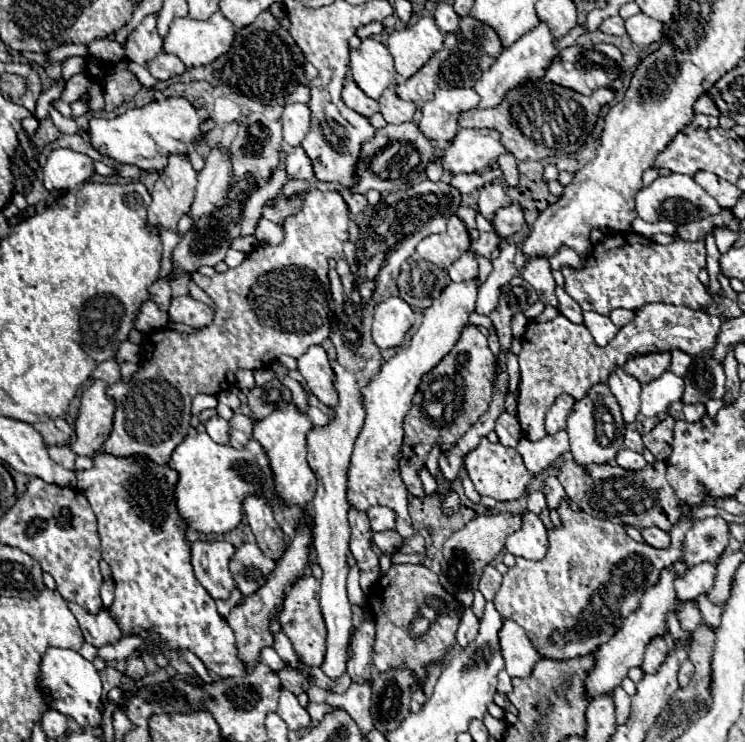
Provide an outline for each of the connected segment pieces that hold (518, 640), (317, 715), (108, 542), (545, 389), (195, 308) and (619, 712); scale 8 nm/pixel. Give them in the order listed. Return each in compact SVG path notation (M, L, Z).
M514 620L504 622L500 630L500 648L502 648L502 656L504 656L506 670L510 676L528 678L532 674L534 664L542 660L532 640Z
M310 702L308 704L308 714L312 716L312 720L320 721L324 718L324 714L328 714L328 712L332 712L334 708L332 706L328 706L328 704L314 704L314 702Z
M98 452L94 456L94 466L90 470L76 472L76 480L76 488L86 494L98 518L102 558L108 562L116 584L114 612L110 608L110 614L114 614L112 618L124 636L140 634L146 638L156 634L160 638L162 652L188 648L220 678L244 676L246 668L236 656L234 634L226 620L216 612L212 596L208 596L192 572L186 528L180 524L180 516L176 512L176 472L172 472L168 464L152 464L152 460L120 460L118 456Z
M646 304L636 312L636 318L620 328L620 332L604 346L596 346L588 328L584 324L574 324L566 316L558 314L554 320L544 324L530 322L526 334L522 336L520 362L520 394L518 394L518 420L522 432L528 440L540 440L544 430L544 416L548 408L560 394L570 394L582 400L588 390L596 384L606 384L608 376L626 364L628 356L642 356L652 352L672 352L682 350L690 356L700 356L716 346L716 336L720 334L720 324L724 316L696 312L684 306L670 304Z
M182 296L182 298L172 298L168 316L170 316L170 322L182 322L194 328L204 328L212 324L214 310L190 296Z
M618 686L618 688L614 688L614 692L612 692L612 696L614 696L614 702L616 702L616 720L618 720L618 724L624 724L624 720L628 720L628 716L630 716L630 696L622 690L622 686Z

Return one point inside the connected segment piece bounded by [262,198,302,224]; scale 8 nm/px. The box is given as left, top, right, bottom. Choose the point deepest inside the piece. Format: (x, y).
(277, 213)

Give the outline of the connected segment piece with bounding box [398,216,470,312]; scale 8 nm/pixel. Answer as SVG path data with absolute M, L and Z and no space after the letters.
M452 216L448 220L448 230L444 234L434 234L434 236L428 236L424 238L418 246L416 246L416 252L412 254L412 260L414 264L418 266L402 266L402 272L398 276L398 288L400 288L400 298L410 304L410 308L414 312L420 312L424 308L428 308L432 304L434 298L440 296L440 292L448 286L450 278L448 278L448 272L446 268L456 260L460 258L466 250L470 248L470 236L468 236L468 230L464 226L464 222L458 218L458 216Z

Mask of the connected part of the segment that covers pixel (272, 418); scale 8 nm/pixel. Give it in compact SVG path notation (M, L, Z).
M288 404L288 408L278 408L270 416L258 420L254 424L254 438L264 446L270 466L274 472L276 492L282 498L282 506L298 504L306 506L316 492L316 476L312 468L306 462L306 434L312 430L312 422L306 412L300 412L294 404Z

